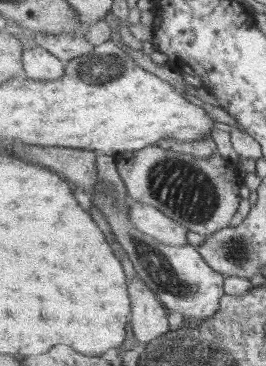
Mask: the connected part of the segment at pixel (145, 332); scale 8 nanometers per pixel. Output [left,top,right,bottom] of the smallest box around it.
[129,277,170,343]

